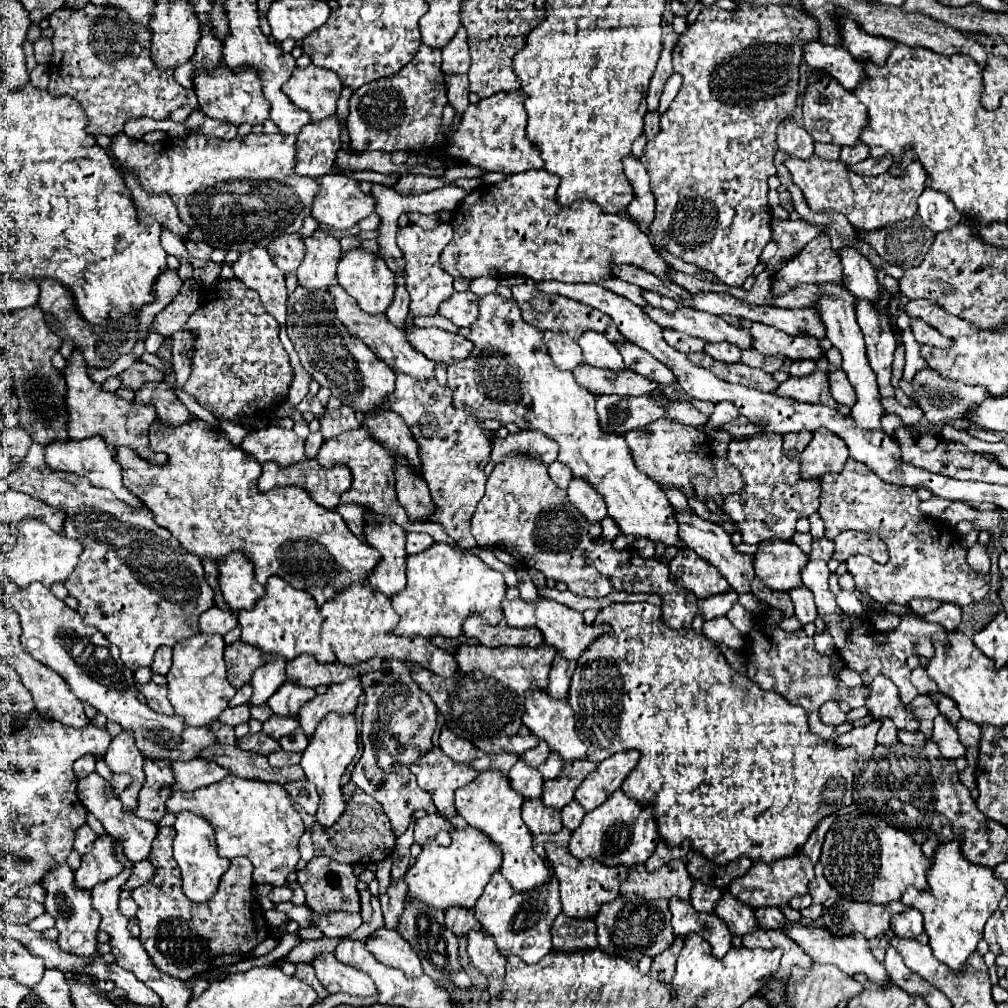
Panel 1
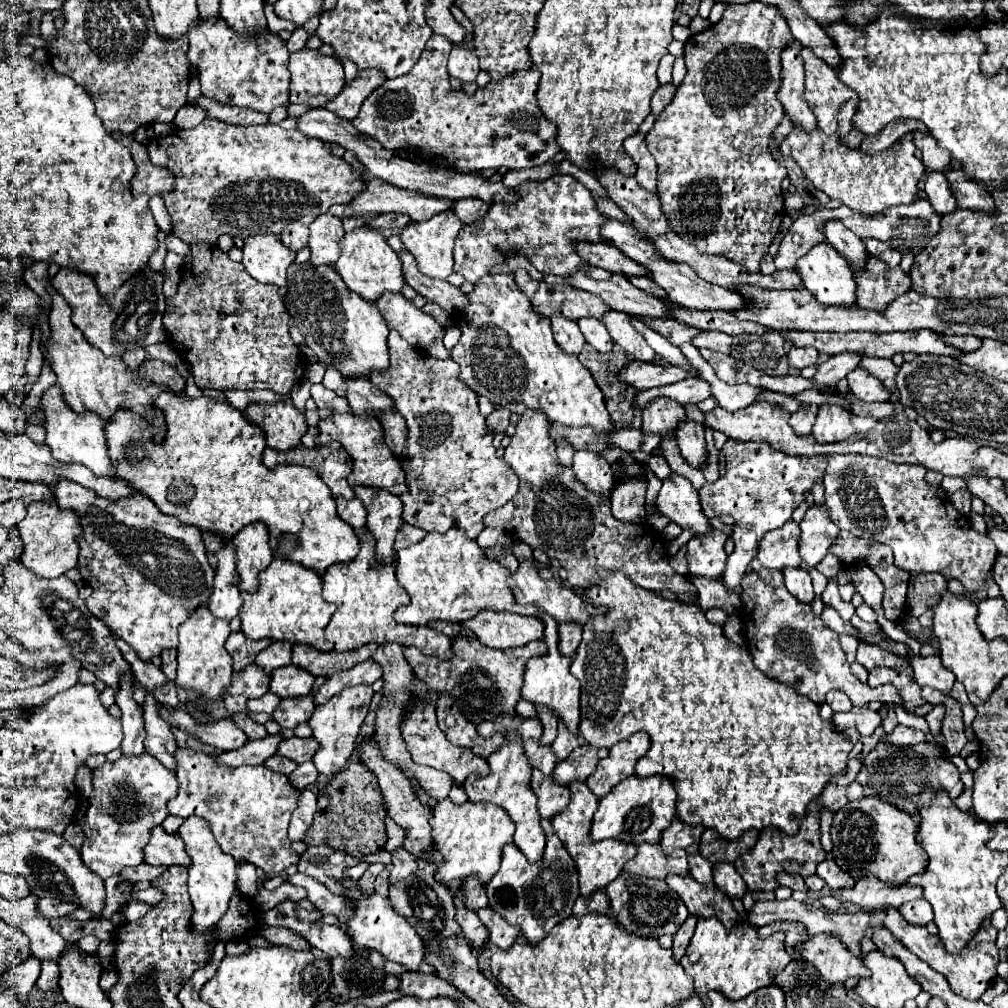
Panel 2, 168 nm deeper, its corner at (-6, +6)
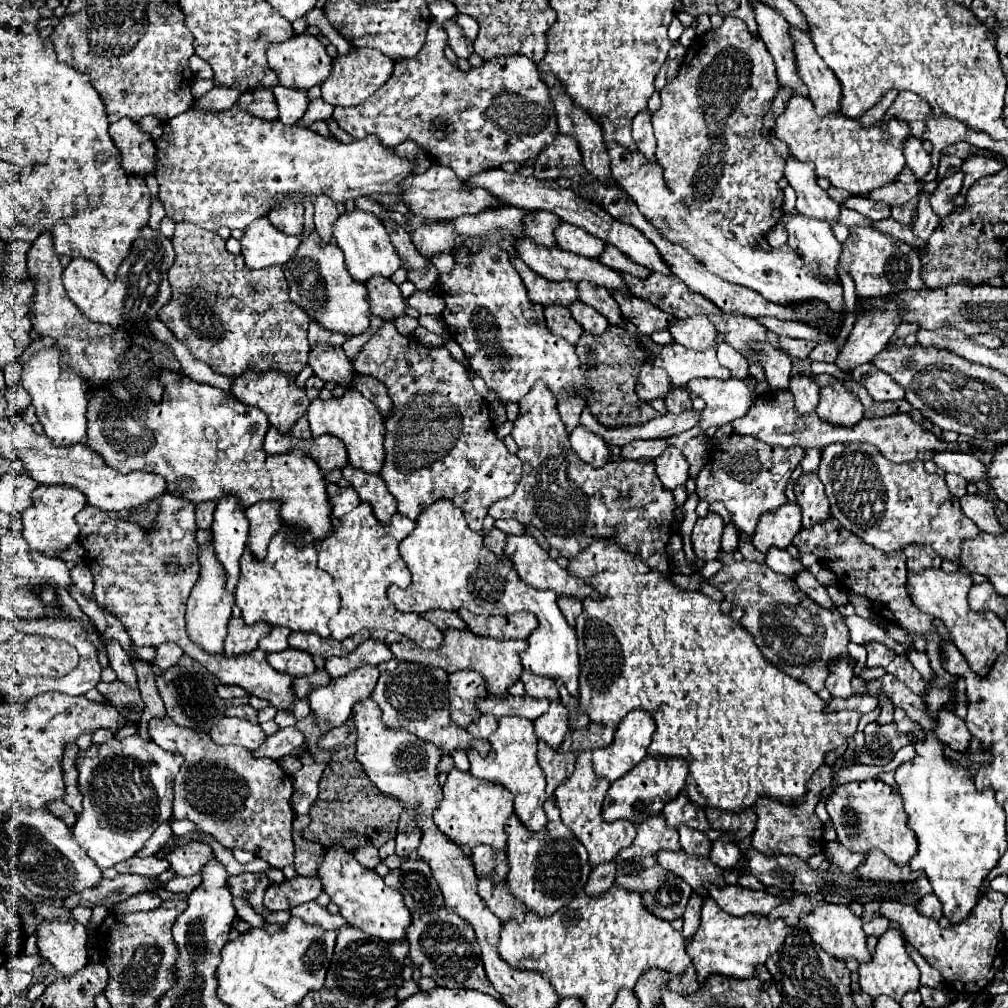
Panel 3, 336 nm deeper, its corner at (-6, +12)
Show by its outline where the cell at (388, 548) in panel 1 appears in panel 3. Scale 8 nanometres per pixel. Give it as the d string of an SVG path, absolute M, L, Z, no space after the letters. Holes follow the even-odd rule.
M350 464L344 468L344 478L358 492L362 502L368 502L374 510L374 516L380 524L390 524L390 518L396 514L396 498L388 492L384 480L378 474L368 474Z

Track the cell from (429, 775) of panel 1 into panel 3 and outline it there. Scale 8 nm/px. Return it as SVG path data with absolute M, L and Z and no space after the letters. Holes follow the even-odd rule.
M400 662L394 672L382 674L370 696L382 710L382 722L394 730L408 730L424 742L440 748L442 756L474 746L474 738L460 726L452 724L448 712L448 674L440 668L426 668L414 662Z

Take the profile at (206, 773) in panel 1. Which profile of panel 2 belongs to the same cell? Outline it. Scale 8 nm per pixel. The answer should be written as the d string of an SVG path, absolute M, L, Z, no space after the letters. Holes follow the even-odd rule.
M282 734L276 736L266 736L262 740L250 740L248 744L244 744L240 750L234 752L224 752L218 756L218 760L230 768L238 768L244 764L250 766L258 766L264 764L270 756L274 756L278 752L278 744L284 742L286 738Z

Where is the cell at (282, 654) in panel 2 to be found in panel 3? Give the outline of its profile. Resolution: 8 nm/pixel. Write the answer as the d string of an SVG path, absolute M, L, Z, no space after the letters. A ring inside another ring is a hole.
M272 628L272 632L266 638L262 638L258 646L266 654L270 654L270 652L282 652L282 650L288 648L288 636L290 636L288 628Z

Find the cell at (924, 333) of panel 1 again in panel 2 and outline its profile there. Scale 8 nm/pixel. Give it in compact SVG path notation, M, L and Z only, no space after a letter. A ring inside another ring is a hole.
M942 336L942 338L944 342L948 342L950 346L956 346L962 352L972 352L982 346L982 340L976 336Z

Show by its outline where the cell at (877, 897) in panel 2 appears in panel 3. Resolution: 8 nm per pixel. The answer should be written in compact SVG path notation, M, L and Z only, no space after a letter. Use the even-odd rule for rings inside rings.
M872 850L868 852L864 864L858 866L858 876L864 880L882 880L882 882L912 882L918 878L918 872L912 872L910 866L896 866L884 852Z

